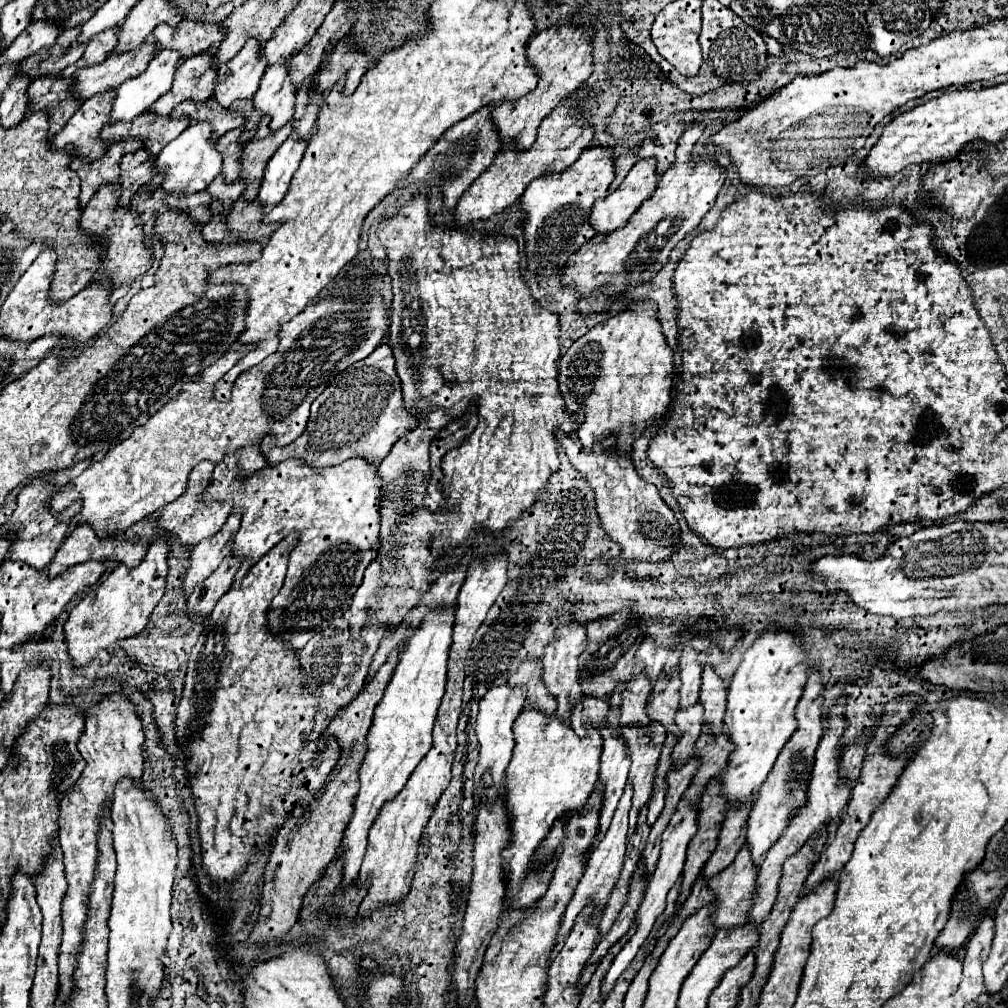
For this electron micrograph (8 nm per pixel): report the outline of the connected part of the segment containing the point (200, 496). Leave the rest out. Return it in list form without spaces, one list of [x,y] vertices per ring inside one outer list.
[[[202,461],[200,465],[196,465],[192,469],[192,473],[190,473],[190,481],[188,481],[186,493],[180,495],[176,501],[168,503],[164,507],[164,513],[162,513],[160,521],[158,521],[158,529],[162,529],[166,535],[176,537],[186,547],[194,547],[204,537],[212,537],[214,533],[218,533],[220,527],[226,523],[228,515],[232,513],[232,507],[230,505],[222,505],[218,501],[212,501],[212,503],[204,505],[204,493],[206,493],[206,487],[212,481],[214,467],[216,467],[216,463],[212,463],[212,461]]]

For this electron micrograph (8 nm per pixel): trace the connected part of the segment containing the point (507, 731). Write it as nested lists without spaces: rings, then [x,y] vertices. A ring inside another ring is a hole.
[[[500,685],[500,687],[492,687],[480,701],[480,713],[478,713],[478,721],[476,721],[476,735],[480,741],[480,763],[476,765],[476,793],[474,793],[474,803],[478,807],[480,803],[480,795],[486,793],[488,801],[494,801],[498,795],[498,787],[504,785],[504,773],[508,767],[508,761],[512,757],[512,747],[514,747],[514,735],[512,735],[512,723],[518,717],[518,713],[524,707],[524,699],[526,699],[526,691],[520,687],[510,687]],[[490,771],[494,777],[494,787],[492,789],[482,789],[482,775]]]

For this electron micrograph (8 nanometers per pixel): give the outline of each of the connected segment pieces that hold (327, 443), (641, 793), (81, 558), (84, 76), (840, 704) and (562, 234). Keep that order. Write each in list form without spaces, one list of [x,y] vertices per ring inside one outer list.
[[[382,343],[372,355],[344,369],[326,389],[318,395],[310,409],[310,421],[306,431],[290,445],[276,447],[272,435],[266,435],[260,449],[268,457],[268,465],[280,463],[288,457],[306,459],[314,469],[338,465],[350,457],[368,457],[378,465],[392,449],[392,445],[416,429],[418,419],[402,403],[400,377],[396,373],[396,361],[392,347]]]
[[[650,721],[648,729],[644,727],[622,727],[624,739],[628,741],[628,749],[632,753],[632,767],[630,767],[630,779],[634,785],[634,797],[632,797],[632,813],[630,813],[630,833],[636,827],[636,817],[640,811],[640,805],[650,799],[654,777],[656,777],[656,765],[660,757],[662,743],[666,739],[666,729],[658,721]]]
[[[78,525],[64,545],[58,549],[56,557],[48,565],[50,575],[58,575],[64,569],[86,563],[90,559],[124,563],[126,567],[136,567],[148,553],[146,541],[120,541],[118,537],[98,537],[90,525]]]
[[[146,39],[138,47],[126,53],[112,53],[106,61],[98,65],[90,65],[84,69],[78,69],[74,79],[74,93],[78,93],[80,99],[90,99],[96,93],[104,93],[106,89],[114,89],[122,85],[126,79],[132,79],[146,71],[148,63],[158,53],[152,39]]]
[[[840,697],[836,701],[836,705],[830,709],[828,713],[828,721],[826,721],[826,731],[824,737],[820,739],[820,745],[816,749],[814,755],[814,767],[812,767],[812,775],[810,775],[810,783],[808,783],[808,791],[806,791],[806,803],[804,807],[800,807],[788,821],[788,827],[784,829],[784,833],[778,837],[778,841],[768,849],[764,863],[760,865],[760,873],[758,873],[758,889],[756,889],[756,897],[752,903],[752,909],[748,913],[748,923],[752,925],[760,925],[768,913],[772,911],[772,905],[776,903],[776,895],[778,895],[778,883],[782,877],[782,865],[788,857],[792,857],[806,841],[808,837],[822,825],[828,825],[830,821],[838,821],[848,799],[850,799],[850,791],[852,791],[852,783],[840,779],[840,739],[844,735],[844,729],[848,727],[846,721],[846,701],[844,697]]]
[[[588,147],[580,157],[562,173],[548,173],[544,177],[534,179],[528,189],[522,195],[522,209],[528,213],[526,225],[524,225],[524,239],[526,239],[526,257],[528,257],[528,269],[548,277],[556,265],[564,265],[568,257],[580,249],[588,239],[596,235],[596,231],[590,225],[590,209],[596,199],[604,199],[608,195],[608,187],[614,181],[616,175],[616,165],[614,165],[614,155],[610,147]]]

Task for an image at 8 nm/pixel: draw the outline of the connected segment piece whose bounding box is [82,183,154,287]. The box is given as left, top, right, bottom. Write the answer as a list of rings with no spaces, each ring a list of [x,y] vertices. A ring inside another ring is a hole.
[[[106,183],[98,189],[98,193],[90,199],[82,213],[82,225],[88,227],[90,233],[100,235],[102,241],[106,241],[106,255],[102,261],[100,271],[96,273],[98,279],[110,279],[114,287],[120,287],[128,279],[136,279],[138,275],[146,273],[152,265],[152,249],[144,243],[142,237],[142,219],[134,215],[130,209],[120,207],[120,183]]]

